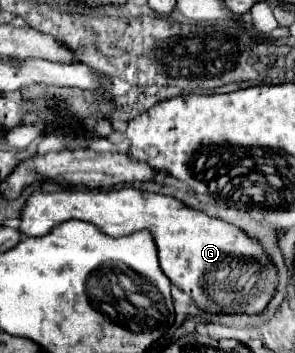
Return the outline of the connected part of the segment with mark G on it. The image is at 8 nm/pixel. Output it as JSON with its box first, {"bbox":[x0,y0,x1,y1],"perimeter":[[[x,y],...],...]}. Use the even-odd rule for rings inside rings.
{"bbox":[19,188,277,312],"perimeter":[[[135,188],[121,190],[35,190],[23,210],[19,232],[23,236],[43,236],[55,224],[65,220],[83,220],[95,224],[107,236],[119,238],[139,230],[149,230],[157,246],[159,264],[165,276],[189,294],[201,310],[207,312],[261,312],[267,308],[275,286],[277,270],[267,258],[265,250],[245,236],[233,224],[209,218],[201,212],[185,208],[171,196],[143,192]],[[263,284],[263,286],[261,286]]]}

